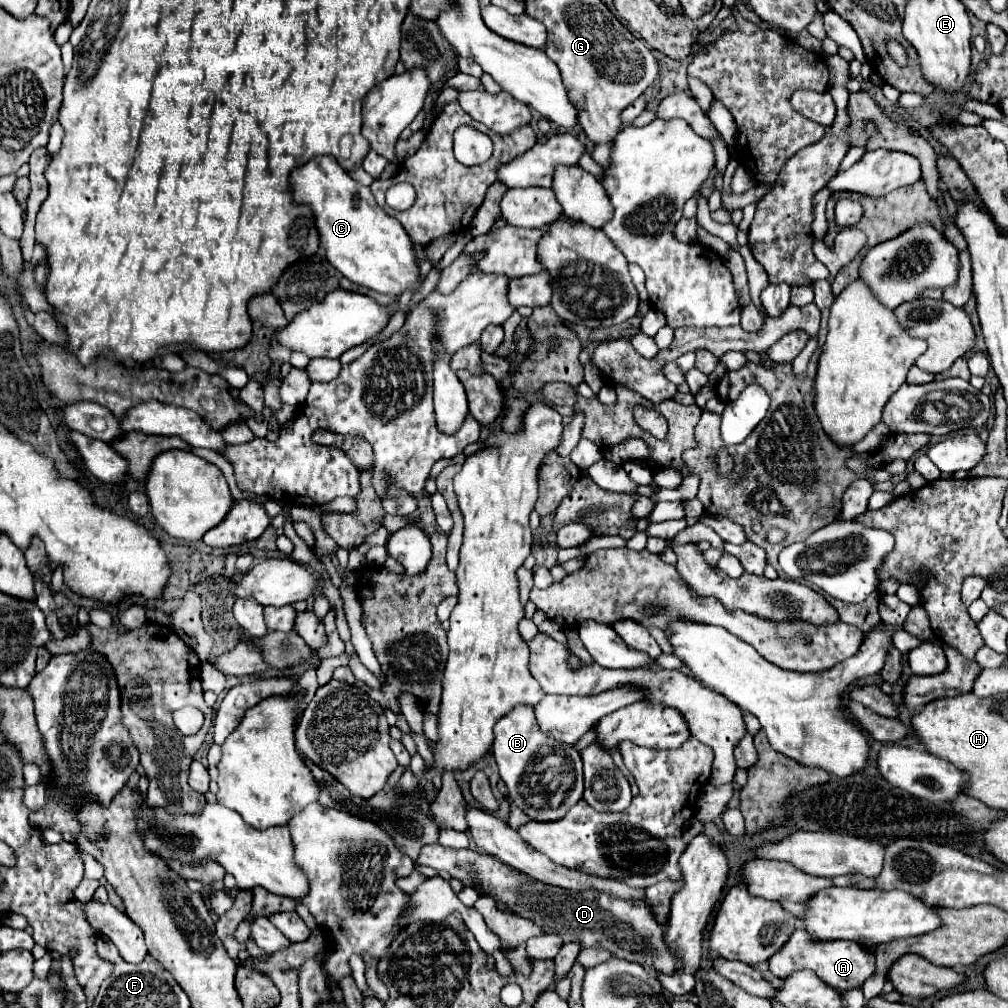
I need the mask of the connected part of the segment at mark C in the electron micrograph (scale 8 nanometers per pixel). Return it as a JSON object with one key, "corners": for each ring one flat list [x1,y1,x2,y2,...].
{"corners":[[315,157,295,169,291,189,293,199,311,207,327,259,349,281,393,297,403,291,415,293,421,287,413,241,403,225,387,215,373,199,371,189,353,181,333,157]]}

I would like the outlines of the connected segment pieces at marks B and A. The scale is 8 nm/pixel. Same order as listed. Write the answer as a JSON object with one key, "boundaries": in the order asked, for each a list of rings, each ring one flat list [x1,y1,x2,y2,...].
{"boundaries":[[[515,705,497,721,493,733,493,755,499,775,509,789,511,801,531,819,543,823,557,821,583,797,583,765,579,753,561,741,545,737,531,705]],[[797,927,797,931,783,945,783,949,777,951,769,959,769,969,773,975,777,975,781,979,789,977,789,973,795,973,801,969,811,969,833,989,849,991,849,989,861,989,865,979,875,973,875,953,867,947,857,945,855,941,817,941,817,945,813,945,813,941,809,941,809,935,805,933,805,929]]]}

